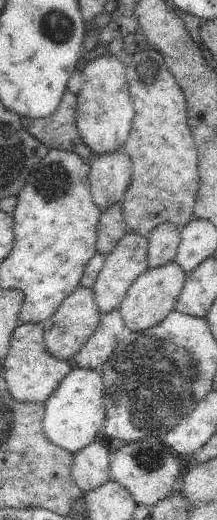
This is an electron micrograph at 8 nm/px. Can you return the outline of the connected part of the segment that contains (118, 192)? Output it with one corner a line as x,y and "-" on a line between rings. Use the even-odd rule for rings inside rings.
120,151
116,154
92,156
89,164
89,181
96,206
103,213
113,204
121,204
133,173
130,158

